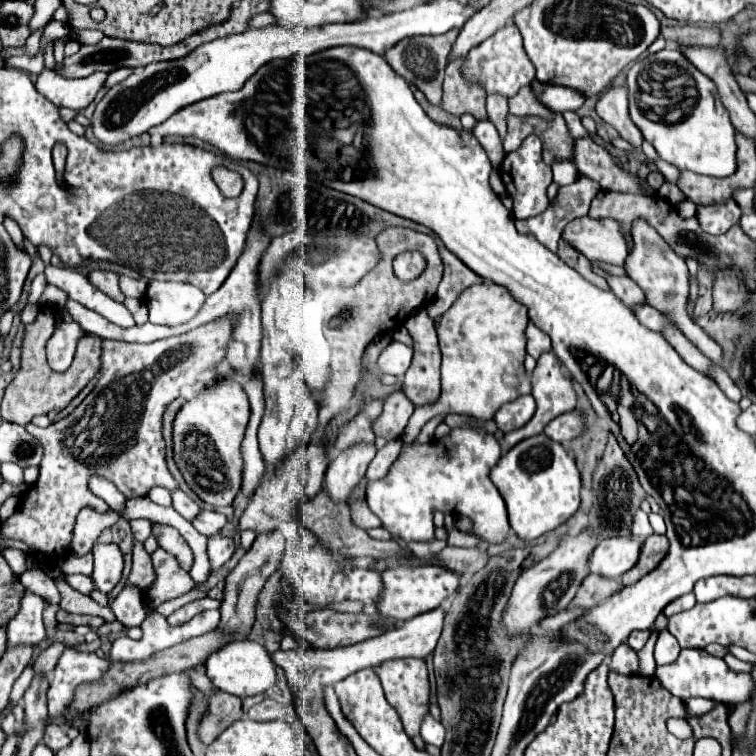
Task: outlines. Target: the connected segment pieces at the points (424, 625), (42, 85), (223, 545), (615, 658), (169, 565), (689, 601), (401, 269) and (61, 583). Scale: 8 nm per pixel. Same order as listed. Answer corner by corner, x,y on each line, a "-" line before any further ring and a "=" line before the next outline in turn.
439,608
435,612
421,614
419,618
411,618
411,622
405,622
405,624
397,626
395,630
389,630
381,636
363,640
359,644
339,646
339,648
331,648
331,650
319,650
319,648
299,648
299,650
287,650
287,652
277,650
271,654
271,658
277,666
281,666
285,670
287,682
297,698
325,706
325,688
337,684
339,680
347,678
349,674
355,674
357,670
363,670
369,666
379,666
381,662
391,660
391,658
413,656
413,658
425,660
433,652
433,648
439,640
443,618
445,618
445,608
=
45,68
39,74
35,88
43,92
43,96
49,98
55,106
67,106
73,110
81,110
97,96
105,80
107,80
105,72
95,72
87,78
67,80
67,78
59,78
59,74
=
209,538
209,564
211,564
211,574
217,572
235,552
235,542
229,538
=
623,644
611,656
609,668
613,672
617,672
617,674
637,674
637,670
639,670
639,666
637,666
637,654
627,644
=
157,548
153,554
153,566
155,566
155,582
145,590
145,600
143,600
143,608
145,610
157,610
159,604
183,596
185,592
189,592
195,582
189,576
189,572
185,572
177,560
165,552
163,548
=
687,594
687,596
681,596
681,598
673,600
673,602
669,602
669,606
665,606
663,614
665,614
665,616
679,614
679,612
685,612
685,610
693,608
695,604
697,604
697,602
695,602
695,596
693,596
693,594
=
417,250
403,252
403,254
397,255
395,262
393,260
394,274
401,282
413,282
413,280
417,280
425,268
425,259
=
63,576
55,578
55,584
59,588
59,594
61,594
61,602
59,606
67,612
73,612
73,614
93,614
93,616
103,616
105,622
113,622
113,612
111,608
105,608
105,606
99,606
95,600
91,600
89,596
77,592
75,588
71,588

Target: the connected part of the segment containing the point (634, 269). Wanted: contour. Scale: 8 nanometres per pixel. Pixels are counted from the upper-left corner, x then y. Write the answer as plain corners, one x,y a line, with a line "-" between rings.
637,218
633,222
631,236
633,236
633,250
627,257
624,268
631,280
637,282
639,288
645,292
645,302
657,308
659,312
669,312
675,318
675,322
679,322
687,338
691,338
691,342
695,342
695,346
699,346
699,350
703,350
703,354
707,354
715,364
719,364
721,348
697,324
693,324
691,316
685,310
689,294
689,272
685,260
661,238
661,234
645,218

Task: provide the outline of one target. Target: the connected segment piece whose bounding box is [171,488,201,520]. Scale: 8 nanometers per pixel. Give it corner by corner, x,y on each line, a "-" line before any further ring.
177,488
171,496
173,496
173,508
175,508
181,516
185,516
187,520
193,520
193,516
201,512
201,508
199,508
185,492
181,492
179,488

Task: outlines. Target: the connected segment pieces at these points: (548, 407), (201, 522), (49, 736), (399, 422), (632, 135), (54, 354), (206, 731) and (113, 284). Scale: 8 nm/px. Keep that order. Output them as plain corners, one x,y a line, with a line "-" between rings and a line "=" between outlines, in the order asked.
547,352
543,354
539,360
537,360
537,366
533,370
533,376
531,376
531,386
533,386
533,398
537,402
537,412
535,416
519,430
513,430
509,434
505,434
503,438
503,452
507,452
509,448
513,448
517,442
525,440
525,438
531,438
535,434
541,434
543,428
553,420
557,418
559,414
565,414
565,412
571,412
575,408
575,390
571,386
571,380
567,376
567,372
563,370
563,366
559,364
559,360
555,358
555,354
=
203,510
195,520
193,520
193,526
205,534
205,536
213,536
217,534
223,526
227,524
227,518
219,512
213,512
213,510
=
51,722
51,724
47,724
43,740
45,740
45,744
47,744
53,752
57,752
57,750
65,748
65,746
71,742
71,740
67,738
65,730
63,730
59,724
53,724
53,722
=
403,392
389,394
383,406
383,414
379,422
375,422
375,434
385,440
401,438
411,414
413,414
413,406
411,402
407,402
407,396
=
609,88
597,102
597,114
615,126
621,138
625,138
629,144
635,146
635,150
641,150
643,134
633,124
629,116
629,104
627,104
627,88
=
61,310
57,328
51,340
47,342
47,358
49,358
50,367
56,372
67,370
73,361
78,340
87,334
89,332
85,332
79,326
79,322
71,318
67,310
=
217,692
215,696
209,696
209,714
199,726
199,738
205,744
211,744
223,730
227,730
239,718
241,700
227,692
=
93,270
89,274
91,284
95,284
95,288
99,288
101,292
105,292
107,296
111,296
117,302
125,300
125,294
119,288
119,276
113,272
101,272
101,270

